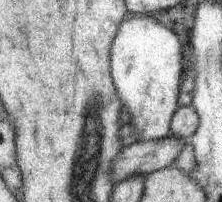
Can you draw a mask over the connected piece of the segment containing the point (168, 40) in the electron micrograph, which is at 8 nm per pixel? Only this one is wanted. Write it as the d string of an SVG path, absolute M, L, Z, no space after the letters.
M135 16L123 21L111 46L111 76L117 94L130 116L130 125L142 143L152 143L168 137L170 122L178 109L178 94L182 83L183 58L177 36L151 16Z

